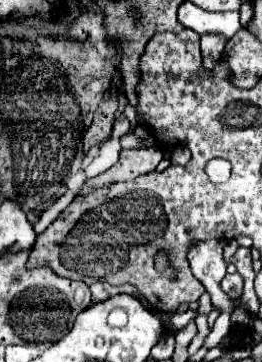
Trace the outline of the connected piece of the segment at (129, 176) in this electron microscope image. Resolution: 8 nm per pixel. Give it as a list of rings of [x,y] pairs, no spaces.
[[[150,147],[150,149],[124,149],[120,153],[120,159],[114,167],[110,167],[108,171],[104,171],[102,175],[90,179],[84,183],[82,193],[88,193],[92,187],[102,187],[110,181],[132,181],[138,175],[150,173],[158,167],[162,159],[162,151],[158,147]]]

